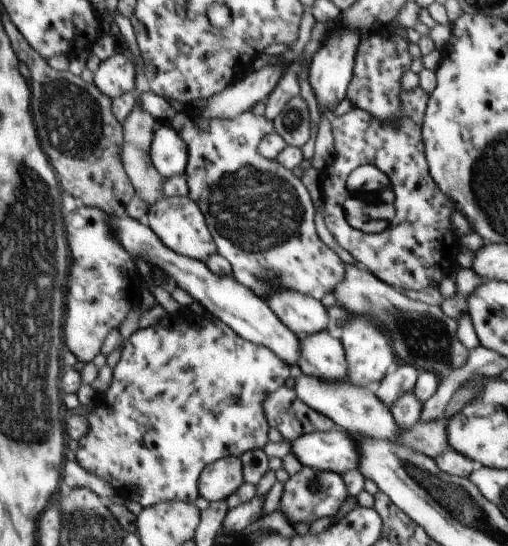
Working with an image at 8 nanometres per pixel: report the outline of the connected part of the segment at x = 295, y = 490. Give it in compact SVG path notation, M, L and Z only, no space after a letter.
M302 466L296 474L288 476L283 483L283 492L278 504L280 511L291 526L297 522L310 525L317 518L334 516L348 500L347 488L338 473L320 471Z

